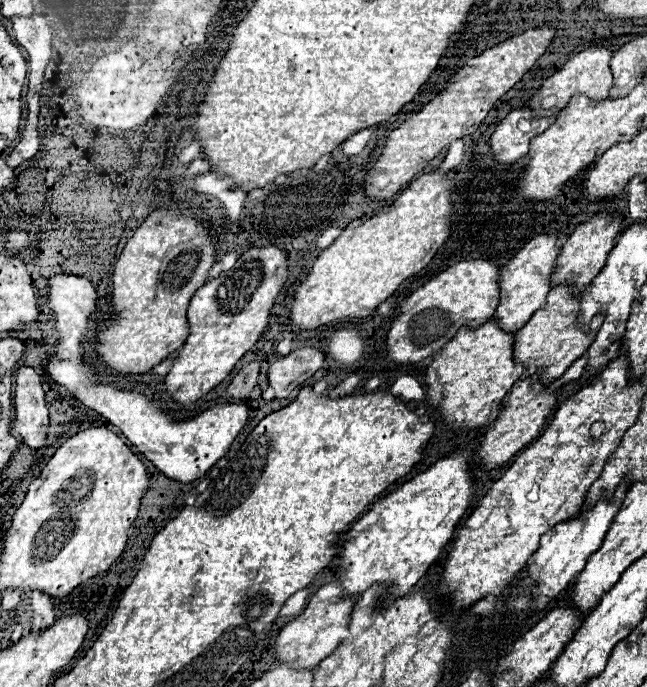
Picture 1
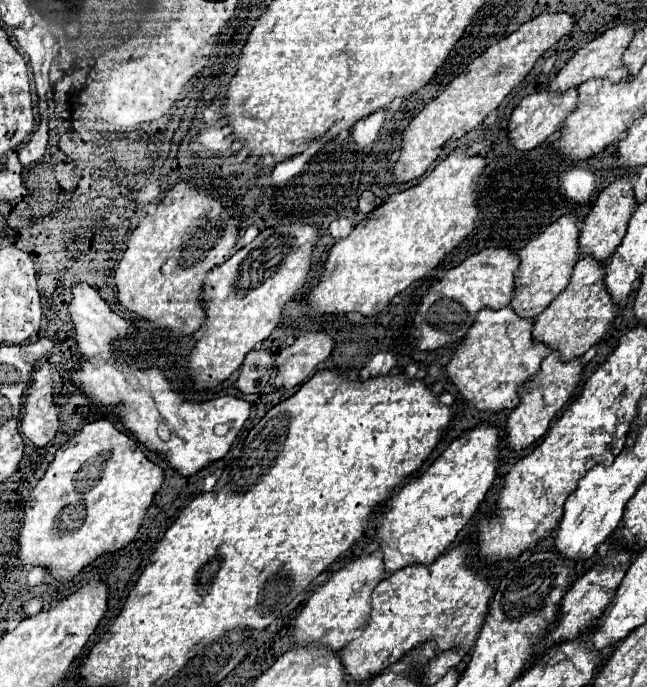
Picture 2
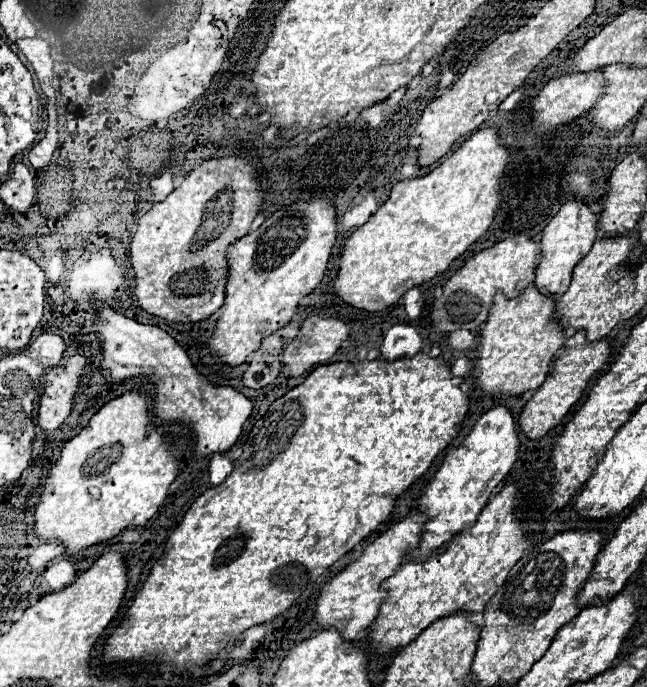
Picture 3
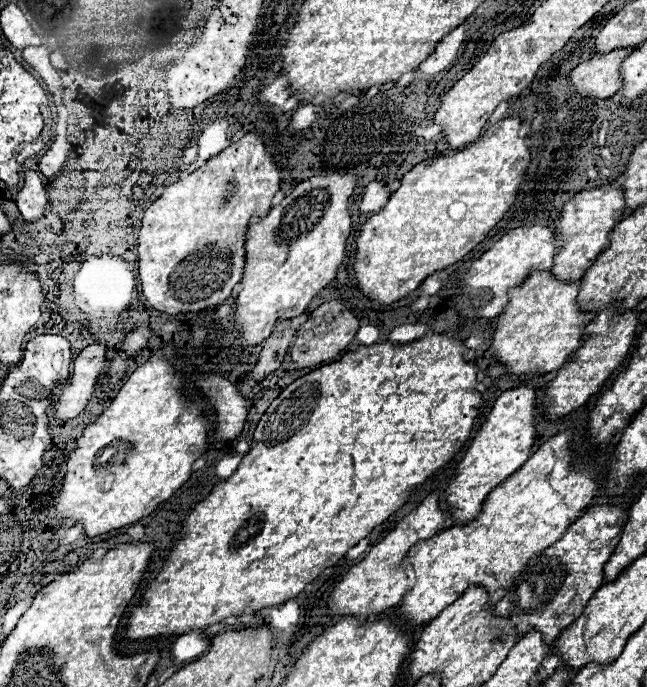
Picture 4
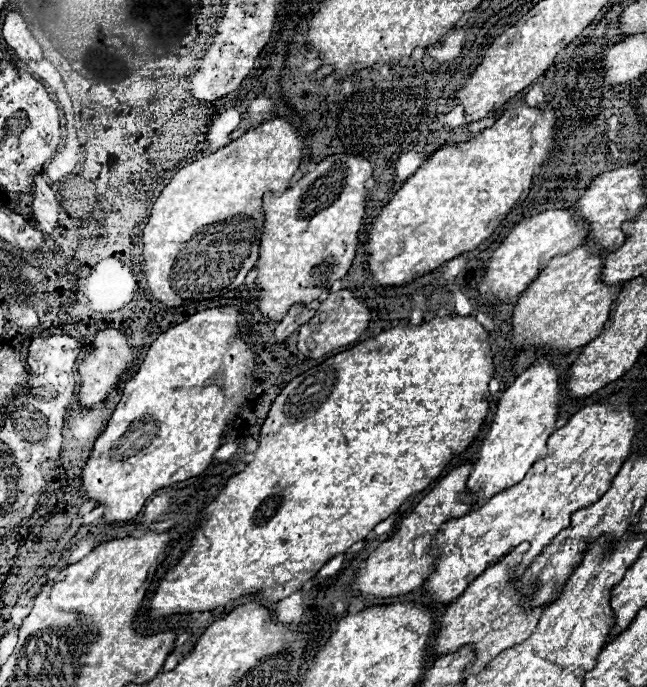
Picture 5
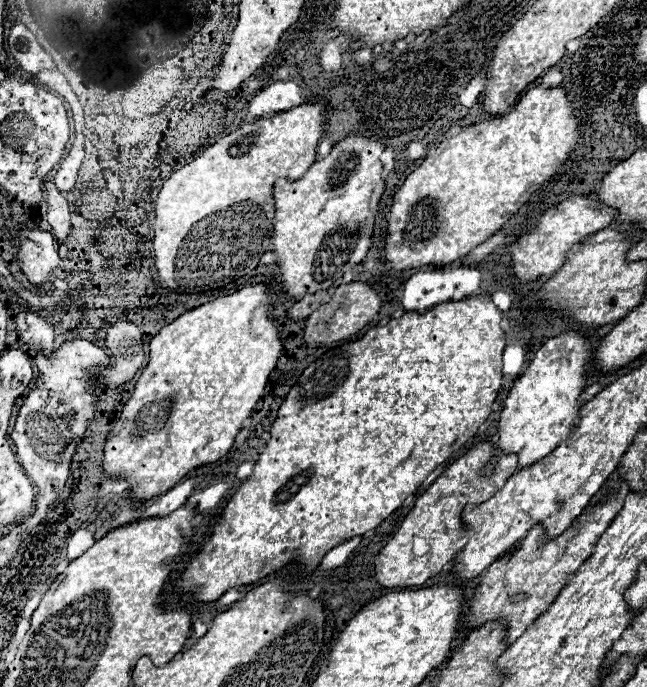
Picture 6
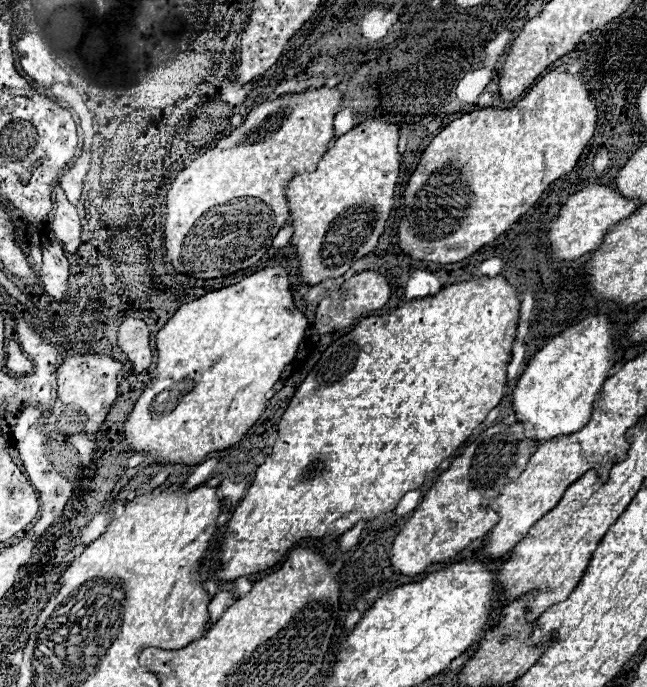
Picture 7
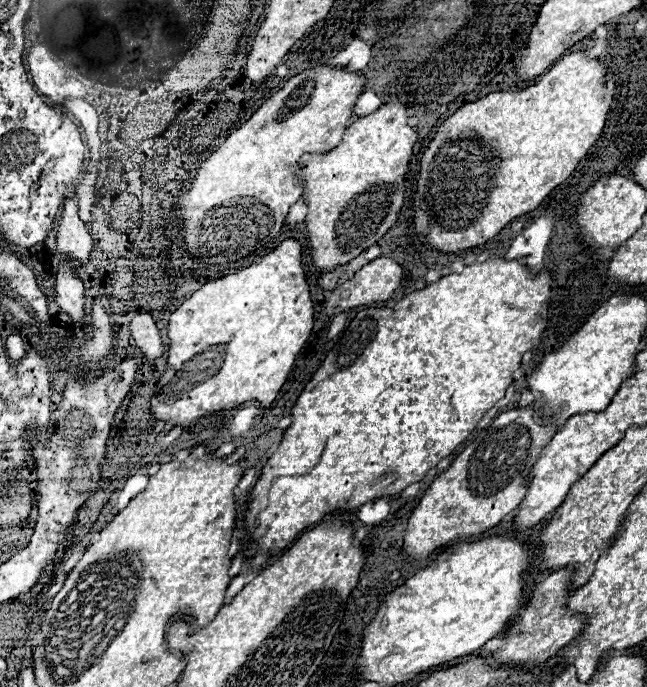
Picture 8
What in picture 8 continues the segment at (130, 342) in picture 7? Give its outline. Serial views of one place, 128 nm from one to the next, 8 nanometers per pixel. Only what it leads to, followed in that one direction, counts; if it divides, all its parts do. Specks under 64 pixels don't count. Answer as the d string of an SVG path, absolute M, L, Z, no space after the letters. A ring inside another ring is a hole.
M136 314L130 320L130 334L136 342L140 358L154 360L166 352L164 338L162 338L162 334L150 314Z

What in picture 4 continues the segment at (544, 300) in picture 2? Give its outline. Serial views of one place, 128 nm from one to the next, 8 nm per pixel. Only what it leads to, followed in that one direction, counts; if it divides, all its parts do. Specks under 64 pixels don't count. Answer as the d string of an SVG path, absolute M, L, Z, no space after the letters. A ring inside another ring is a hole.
M606 184L594 190L584 190L576 194L570 202L566 202L560 220L554 224L556 228L556 244L560 250L556 252L554 266L550 268L554 278L560 278L562 282L576 282L584 276L584 272L594 264L594 258L604 250L608 244L608 232L622 220L622 208L624 208L624 196L620 192L620 186Z

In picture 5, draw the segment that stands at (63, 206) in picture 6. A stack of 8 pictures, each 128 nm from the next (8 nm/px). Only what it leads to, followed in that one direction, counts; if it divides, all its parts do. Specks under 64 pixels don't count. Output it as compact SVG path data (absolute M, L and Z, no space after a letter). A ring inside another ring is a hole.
M38 174L34 178L34 192L32 192L32 212L36 220L36 228L44 234L50 234L58 226L58 200L50 186L46 184L44 176Z

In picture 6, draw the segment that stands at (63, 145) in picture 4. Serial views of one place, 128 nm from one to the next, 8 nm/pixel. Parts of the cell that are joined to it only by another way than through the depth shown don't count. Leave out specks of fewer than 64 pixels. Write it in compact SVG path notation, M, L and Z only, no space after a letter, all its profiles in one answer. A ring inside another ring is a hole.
M76 126L76 140L68 152L68 156L64 158L64 162L60 164L58 172L56 172L56 178L54 178L54 184L60 192L68 192L74 182L76 182L76 174L78 174L78 168L82 164L82 158L84 158L84 148L82 148L82 130L80 126Z

